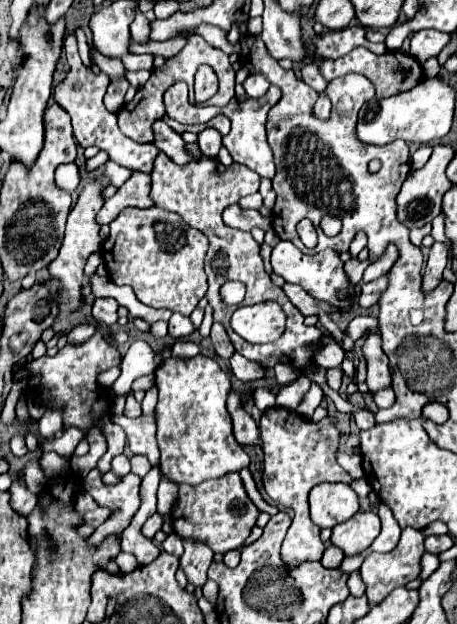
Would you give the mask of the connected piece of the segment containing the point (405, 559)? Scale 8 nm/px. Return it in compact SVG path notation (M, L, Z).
M407 527L403 533L401 533L401 539L399 539L399 545L389 551L389 553L371 553L363 565L361 565L361 577L363 577L363 583L365 583L365 595L369 599L371 605L377 605L381 603L395 587L401 587L401 585L407 585L411 579L417 579L419 573L421 573L421 557L425 553L425 535L417 529L411 529Z

